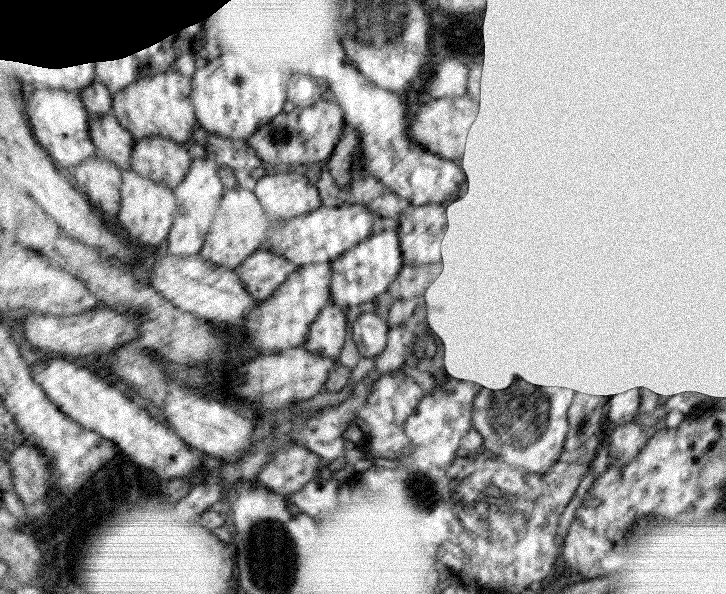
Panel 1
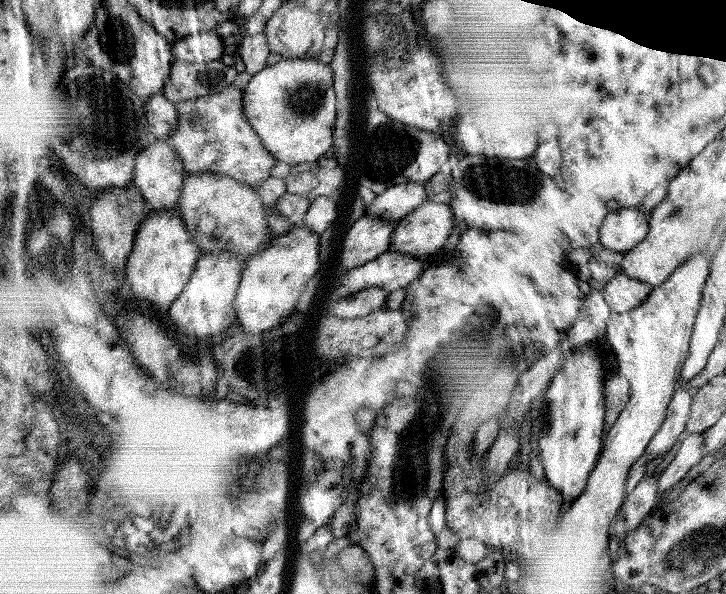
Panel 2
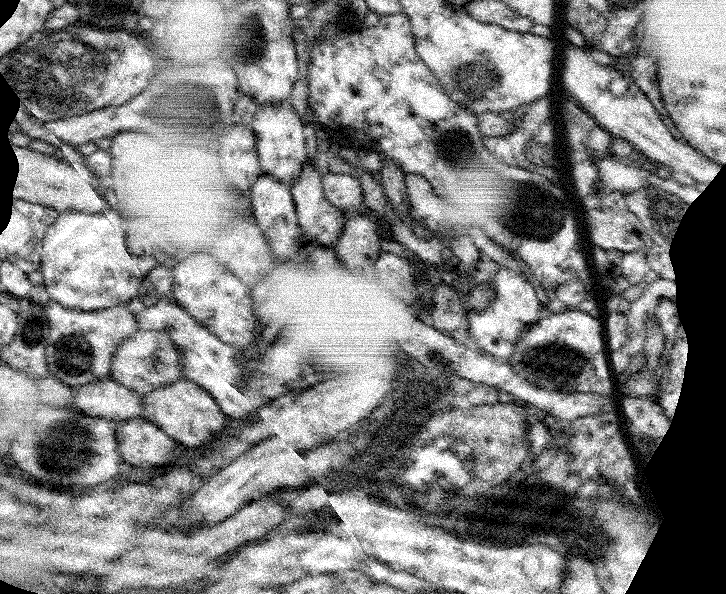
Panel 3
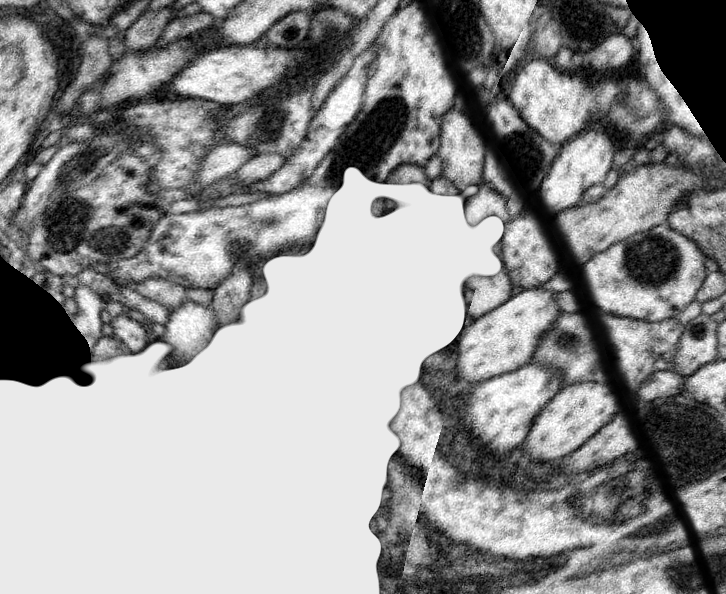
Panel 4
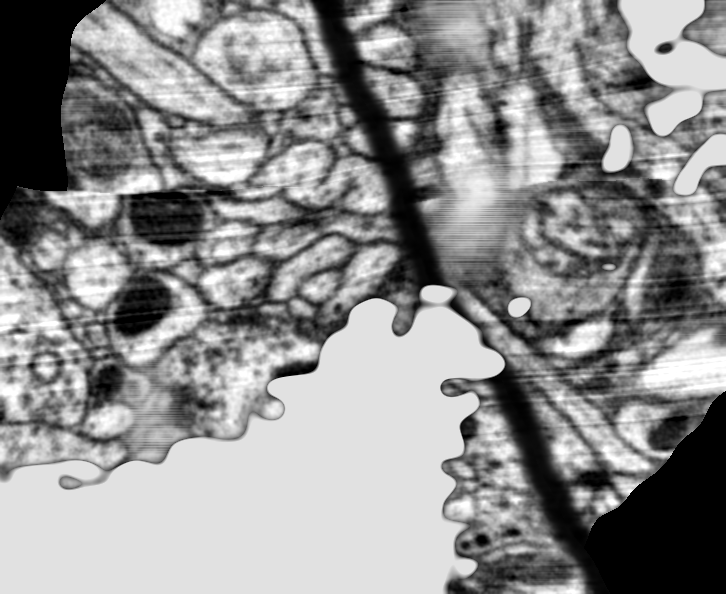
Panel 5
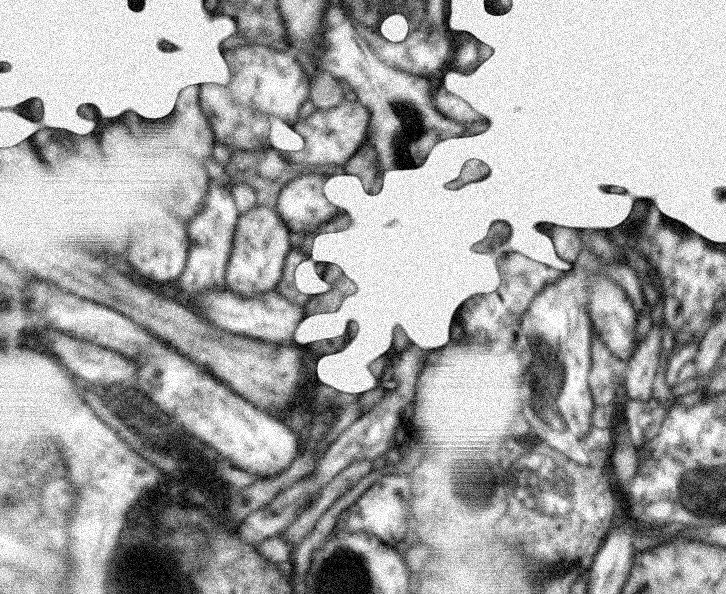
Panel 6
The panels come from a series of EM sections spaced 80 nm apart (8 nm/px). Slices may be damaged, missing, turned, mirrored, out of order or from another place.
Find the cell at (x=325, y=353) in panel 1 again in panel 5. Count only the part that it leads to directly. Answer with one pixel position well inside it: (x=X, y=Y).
(x=286, y=278)

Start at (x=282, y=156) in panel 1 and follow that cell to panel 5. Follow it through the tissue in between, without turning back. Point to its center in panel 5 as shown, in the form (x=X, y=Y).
(x=224, y=159)

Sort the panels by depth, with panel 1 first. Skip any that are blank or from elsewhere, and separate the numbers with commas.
1, 6, 3, 5, 2, 4

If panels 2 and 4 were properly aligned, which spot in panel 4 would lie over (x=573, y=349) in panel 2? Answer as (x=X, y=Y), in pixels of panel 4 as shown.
(x=344, y=53)

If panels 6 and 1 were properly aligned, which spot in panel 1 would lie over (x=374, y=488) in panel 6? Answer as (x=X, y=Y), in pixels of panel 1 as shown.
(x=313, y=480)

